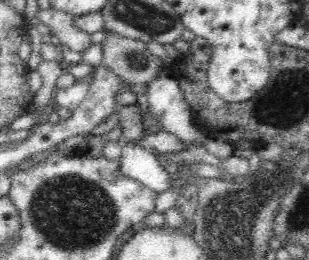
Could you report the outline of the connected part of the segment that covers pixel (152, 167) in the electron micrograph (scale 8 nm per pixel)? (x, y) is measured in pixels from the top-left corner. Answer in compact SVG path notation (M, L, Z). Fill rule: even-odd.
M130 142L121 148L119 160L122 176L136 180L155 192L163 192L171 188L170 174L160 164L154 152L144 150L142 146Z

